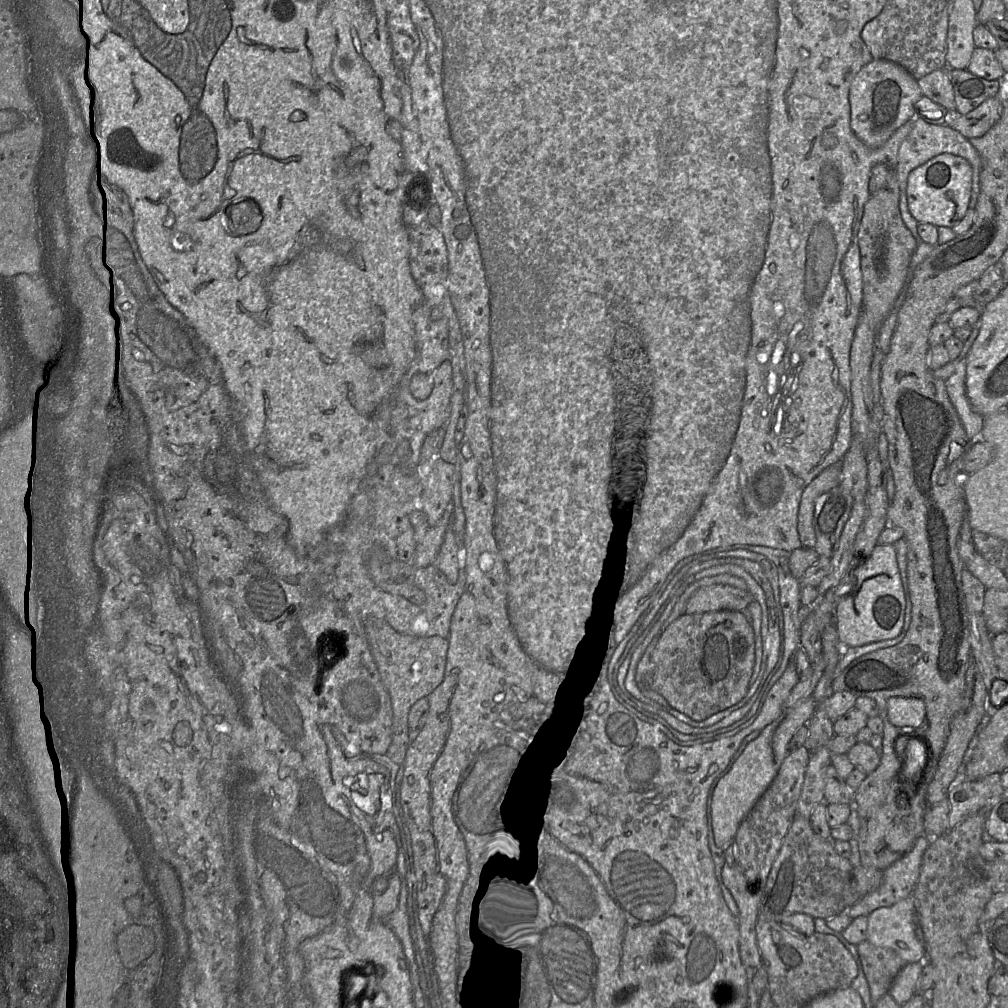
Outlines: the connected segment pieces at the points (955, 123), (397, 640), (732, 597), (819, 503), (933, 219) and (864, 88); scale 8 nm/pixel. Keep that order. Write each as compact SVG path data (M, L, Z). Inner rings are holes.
M993 97L966 115L951 115L948 125L968 140L979 138L984 136L999 121L1002 110L1001 97Z
M369 614L363 619L367 641L377 665L392 710L392 740L386 755L401 767L410 743L407 718L412 705L429 694L444 676L448 641L445 637L416 637L393 629L381 614Z
M729 583L713 584L695 591L688 599L683 614L719 610L744 611L753 601L755 600L748 590L743 591Z
M836 485L815 500L814 529L818 554L831 556L852 509L853 498L841 485Z
M940 154L915 168L908 177L907 202L909 211L920 223L953 228L969 209L972 187L972 167L969 162L953 154Z
M872 59L859 70L850 86L851 129L865 145L878 148L898 128L912 122L915 103L922 96L918 81L904 68L887 60Z

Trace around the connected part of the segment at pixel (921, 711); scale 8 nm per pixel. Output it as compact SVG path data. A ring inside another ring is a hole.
M894 696L887 701L888 720L898 728L920 727L925 713L925 704L920 698Z

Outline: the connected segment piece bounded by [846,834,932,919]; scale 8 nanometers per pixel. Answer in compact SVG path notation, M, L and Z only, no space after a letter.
M926 834L917 837L911 849L883 871L880 886L846 909L848 915L852 919L868 916L878 908L892 906L911 896L919 877L924 852L931 839Z

